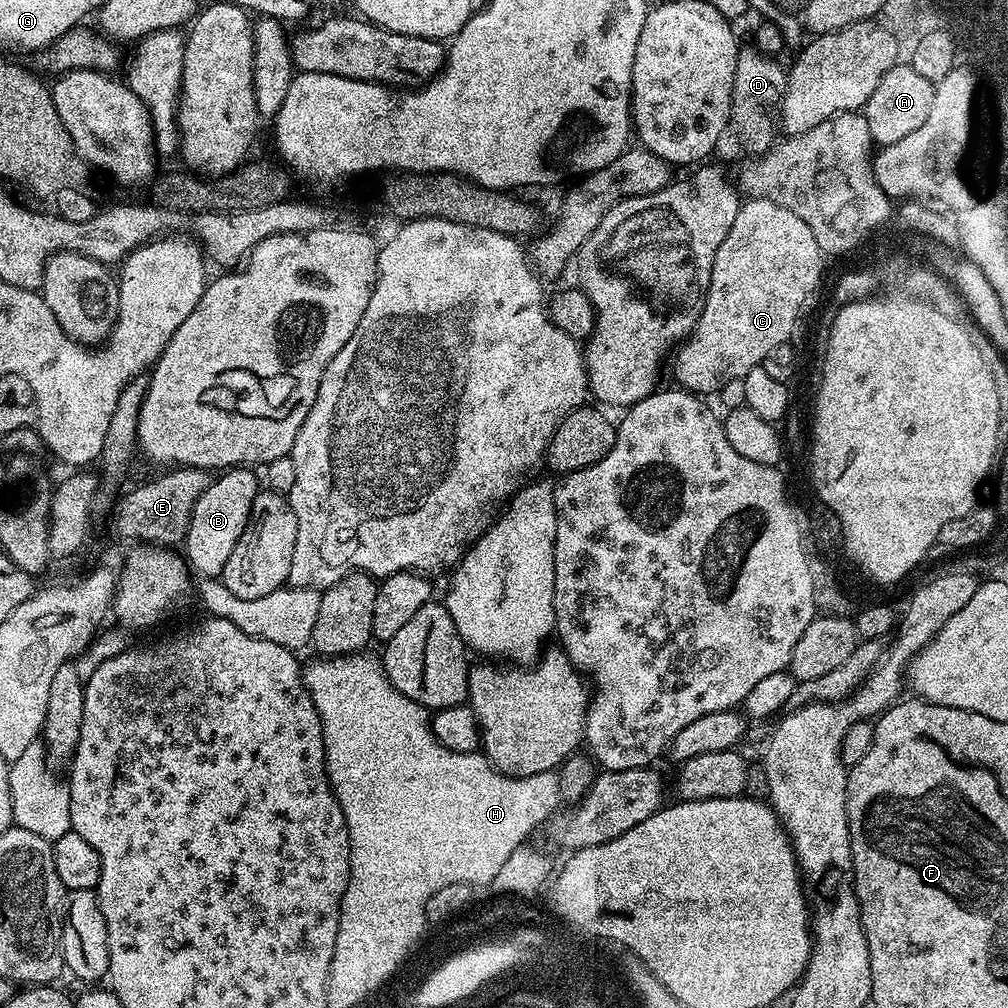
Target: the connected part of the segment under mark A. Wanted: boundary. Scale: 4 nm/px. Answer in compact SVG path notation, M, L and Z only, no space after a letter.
M898 62L878 82L874 94L870 94L867 104L862 109L862 115L868 119L872 139L877 145L883 146L902 142L908 134L914 134L925 124L932 114L936 102L937 85L922 77L912 68L911 63Z

